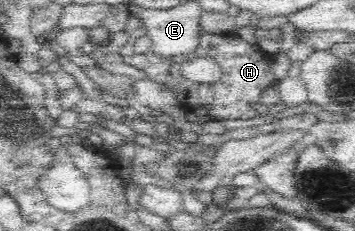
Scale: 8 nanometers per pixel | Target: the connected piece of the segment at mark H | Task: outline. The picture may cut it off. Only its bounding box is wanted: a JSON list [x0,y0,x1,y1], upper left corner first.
[119,18,275,119]

